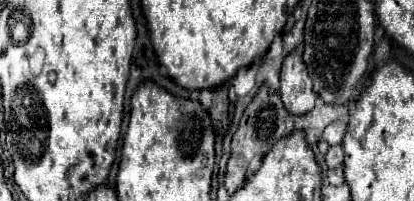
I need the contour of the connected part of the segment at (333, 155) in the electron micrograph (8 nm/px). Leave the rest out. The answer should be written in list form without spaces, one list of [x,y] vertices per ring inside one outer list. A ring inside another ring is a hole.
[[[341,145],[331,147],[331,149],[329,149],[329,153],[325,155],[325,161],[327,161],[327,167],[329,167],[329,169],[339,167],[339,165],[343,163],[343,149],[341,149]]]

